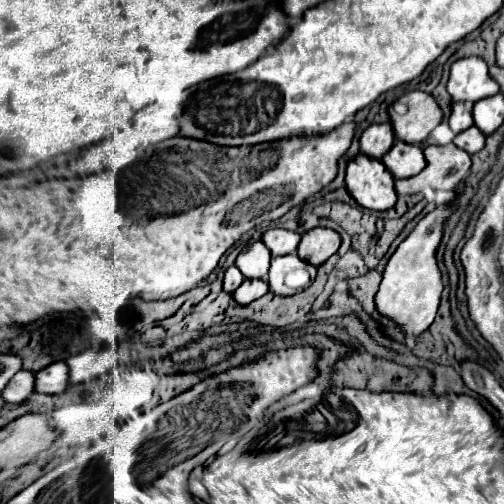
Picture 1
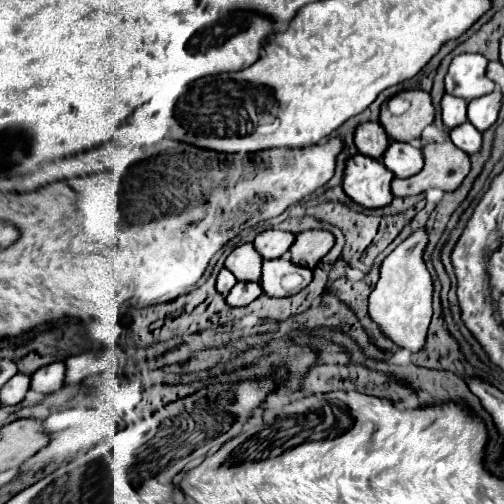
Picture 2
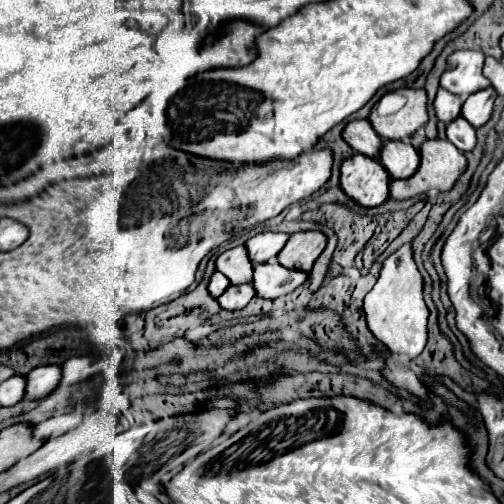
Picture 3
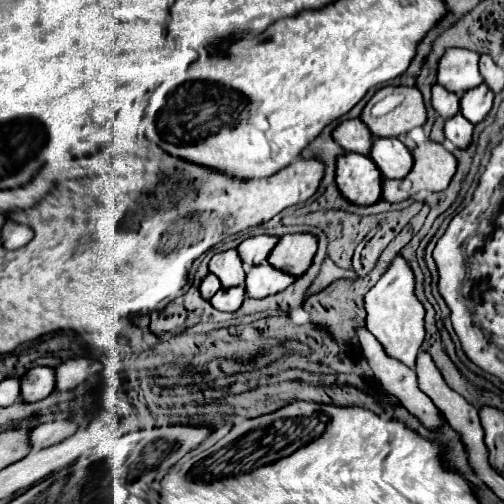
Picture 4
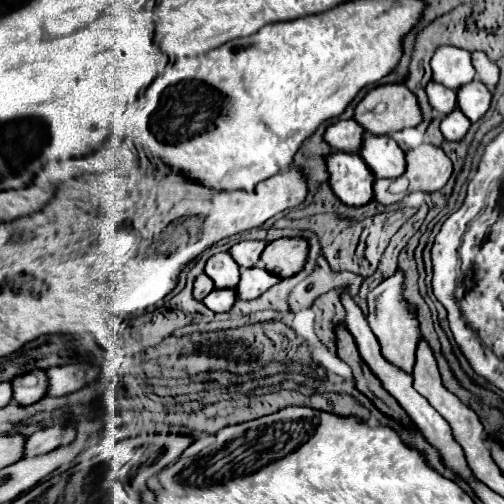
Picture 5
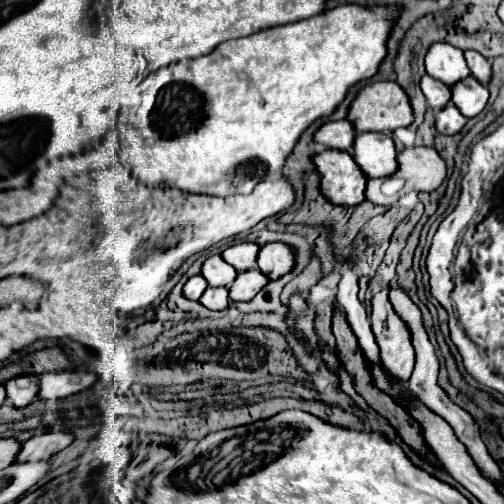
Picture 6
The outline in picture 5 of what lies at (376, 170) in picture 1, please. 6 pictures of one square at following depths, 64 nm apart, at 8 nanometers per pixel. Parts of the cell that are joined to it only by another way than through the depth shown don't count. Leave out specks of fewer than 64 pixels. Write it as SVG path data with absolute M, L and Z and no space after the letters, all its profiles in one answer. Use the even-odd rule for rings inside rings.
M334 152L326 158L330 172L330 186L336 196L348 206L364 206L372 202L372 184L376 176L368 172L358 154Z

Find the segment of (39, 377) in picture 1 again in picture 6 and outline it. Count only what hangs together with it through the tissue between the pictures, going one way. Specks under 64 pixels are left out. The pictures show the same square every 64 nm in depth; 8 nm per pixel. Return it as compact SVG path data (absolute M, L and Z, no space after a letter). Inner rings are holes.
M36 374L16 376L16 378L8 380L4 386L6 386L8 402L12 402L16 408L24 408L24 406L32 404L38 398L40 378Z

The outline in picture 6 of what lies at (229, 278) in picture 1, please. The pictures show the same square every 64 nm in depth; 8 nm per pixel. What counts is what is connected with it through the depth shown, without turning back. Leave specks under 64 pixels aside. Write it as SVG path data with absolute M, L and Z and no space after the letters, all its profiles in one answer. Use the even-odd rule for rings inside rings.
M192 276L188 282L186 282L186 286L184 286L184 296L188 298L188 300L200 300L200 296L204 294L204 290L208 288L208 282L204 280L204 276Z

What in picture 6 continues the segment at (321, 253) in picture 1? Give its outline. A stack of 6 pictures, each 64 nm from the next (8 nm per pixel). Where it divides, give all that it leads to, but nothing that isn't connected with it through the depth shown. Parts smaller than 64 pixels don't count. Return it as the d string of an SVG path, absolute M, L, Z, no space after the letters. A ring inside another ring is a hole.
M272 242L260 248L258 252L258 268L270 278L276 280L296 266L296 252L290 244Z

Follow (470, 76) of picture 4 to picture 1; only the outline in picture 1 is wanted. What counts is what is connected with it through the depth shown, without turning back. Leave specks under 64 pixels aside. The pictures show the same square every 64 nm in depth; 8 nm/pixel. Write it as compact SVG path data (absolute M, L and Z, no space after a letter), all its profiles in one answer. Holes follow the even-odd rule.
M472 56L456 60L452 64L448 80L448 94L452 100L478 102L496 92L500 92L500 86L490 78L488 66L482 58Z

